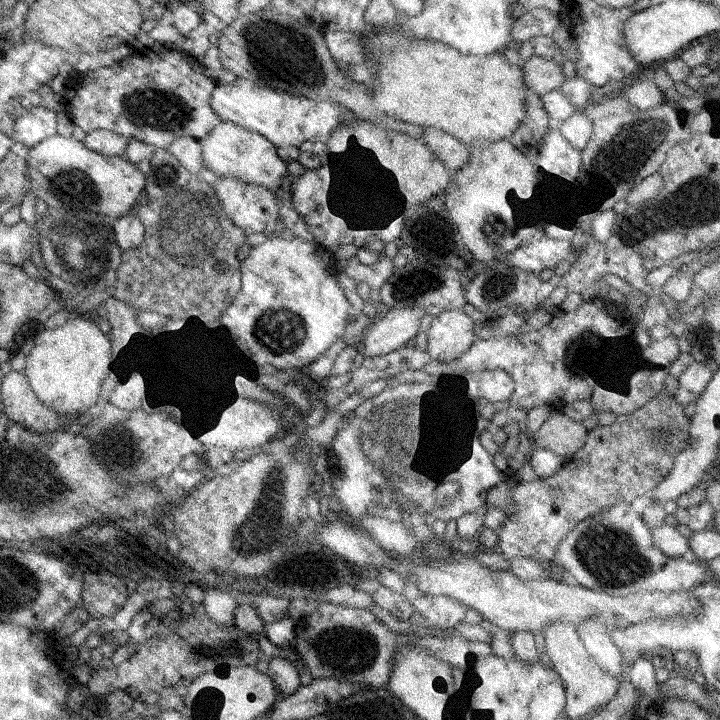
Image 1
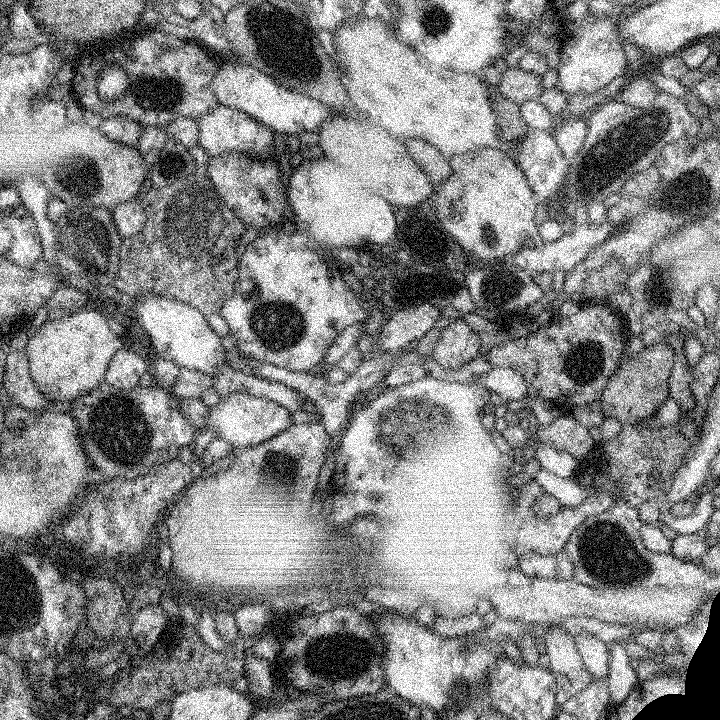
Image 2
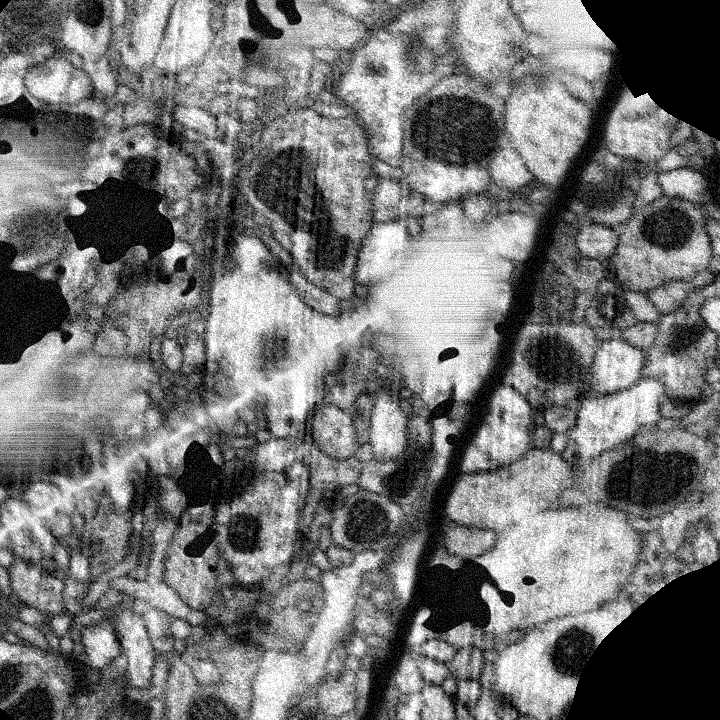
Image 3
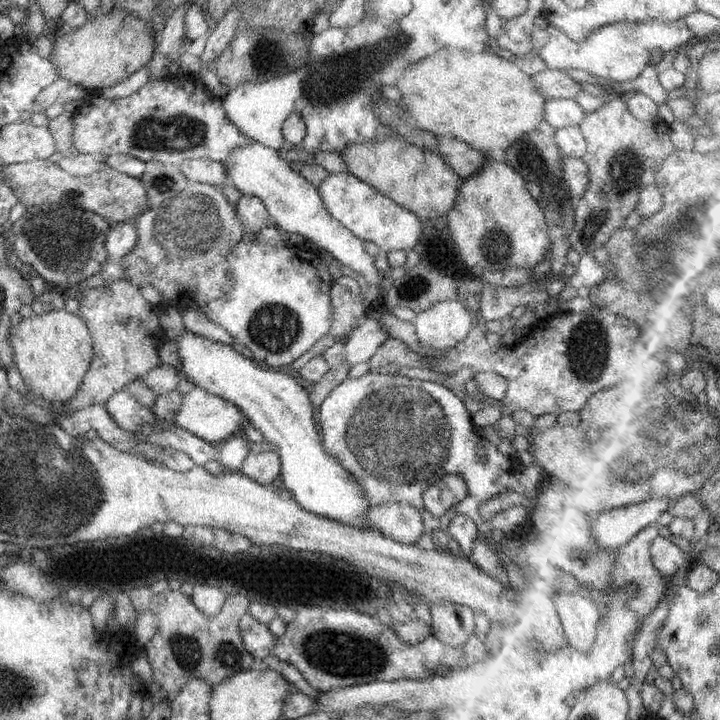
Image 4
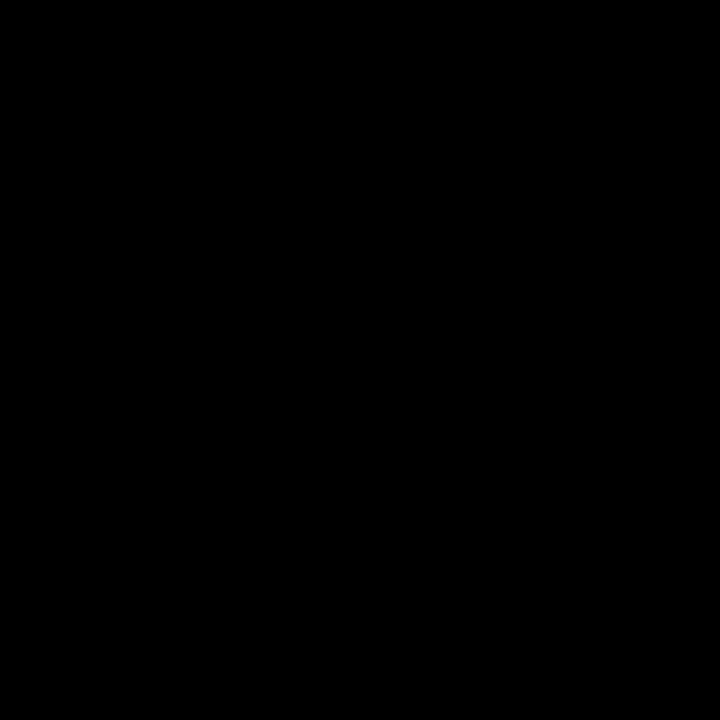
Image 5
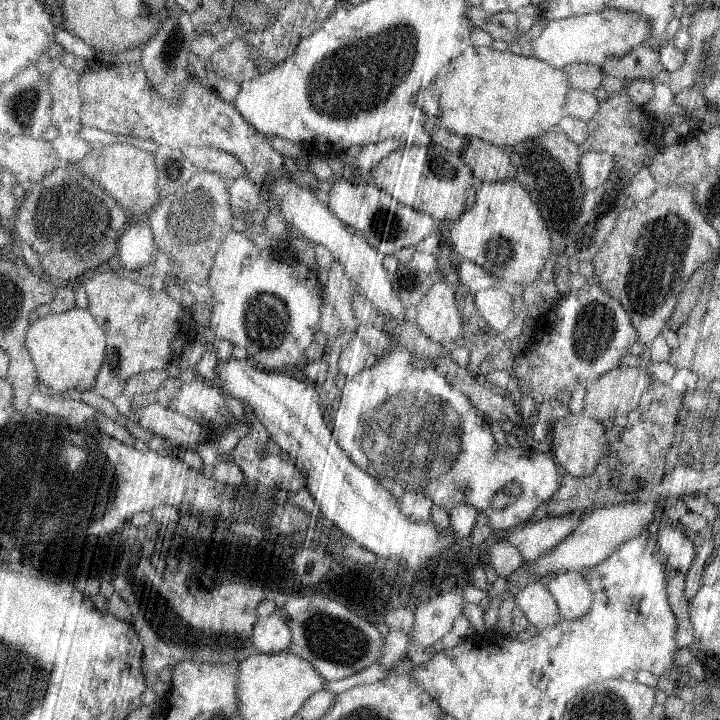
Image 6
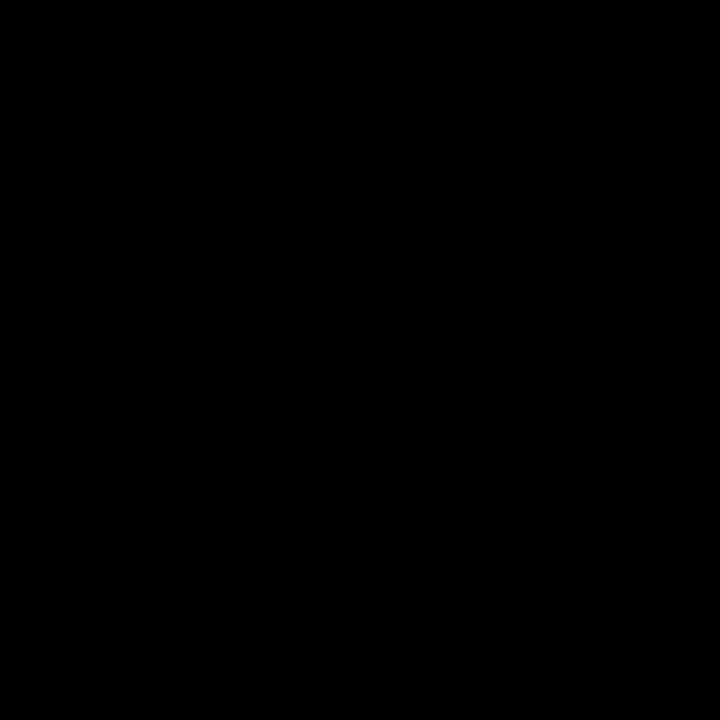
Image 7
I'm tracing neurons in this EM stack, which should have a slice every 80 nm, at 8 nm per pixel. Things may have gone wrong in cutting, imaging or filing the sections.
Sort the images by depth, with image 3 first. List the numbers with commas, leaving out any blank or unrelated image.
3, 2, 1, 4, 6

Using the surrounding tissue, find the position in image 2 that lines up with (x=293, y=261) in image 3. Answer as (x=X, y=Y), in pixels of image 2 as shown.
(x=322, y=480)

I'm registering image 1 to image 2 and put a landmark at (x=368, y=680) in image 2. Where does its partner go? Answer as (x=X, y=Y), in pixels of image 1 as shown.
(x=369, y=678)

